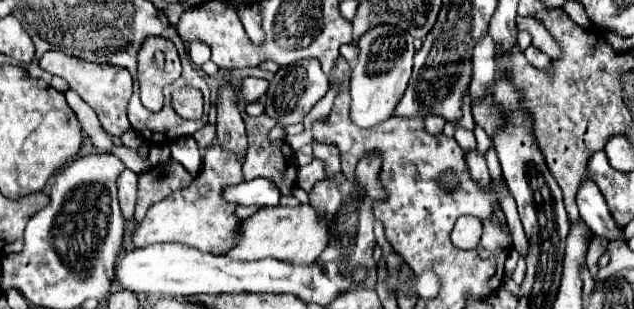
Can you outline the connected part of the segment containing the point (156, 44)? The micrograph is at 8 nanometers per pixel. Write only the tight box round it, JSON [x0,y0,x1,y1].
[137,39,181,113]

